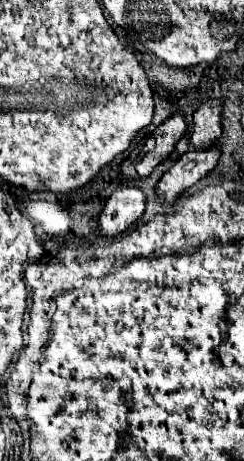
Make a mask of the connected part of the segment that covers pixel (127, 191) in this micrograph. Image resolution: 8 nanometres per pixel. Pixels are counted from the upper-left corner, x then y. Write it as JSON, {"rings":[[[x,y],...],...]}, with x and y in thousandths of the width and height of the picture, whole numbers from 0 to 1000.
{"rings":[[[488,403],[439,434],[406,469],[406,503],[480,512],[594,460],[594,421],[553,403]]]}

